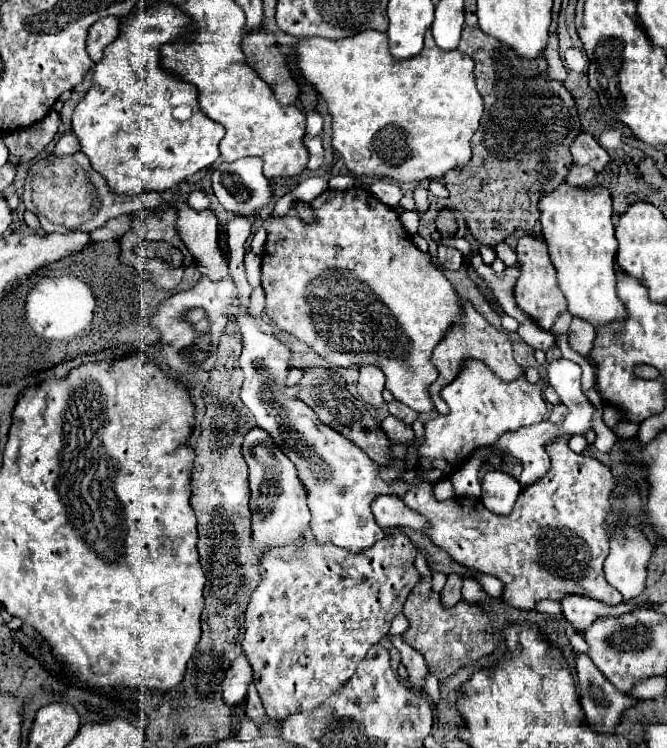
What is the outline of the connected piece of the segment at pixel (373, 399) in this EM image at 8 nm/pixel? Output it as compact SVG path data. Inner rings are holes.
M362 365L358 377L360 397L372 407L380 407L384 403L382 391L384 391L384 373L376 365Z

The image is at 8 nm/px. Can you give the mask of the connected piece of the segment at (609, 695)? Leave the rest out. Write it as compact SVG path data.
M576 653L574 655L576 663L576 675L580 683L580 703L586 713L586 719L590 725L604 725L604 727L616 727L618 717L622 715L624 709L634 705L634 697L620 693L602 677L598 667L590 661L586 653Z

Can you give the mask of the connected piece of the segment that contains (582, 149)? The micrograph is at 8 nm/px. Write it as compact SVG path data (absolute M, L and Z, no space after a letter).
M580 133L570 145L570 151L574 157L574 165L588 165L596 173L600 173L610 163L608 153L598 145L598 141L590 133Z

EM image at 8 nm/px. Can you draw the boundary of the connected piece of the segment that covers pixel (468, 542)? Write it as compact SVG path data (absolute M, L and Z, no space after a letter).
M558 439L546 445L546 451L552 459L550 471L530 487L524 487L512 513L510 515L494 515L490 513L480 499L474 497L452 497L446 501L438 501L432 495L432 485L424 483L412 487L404 497L404 505L422 513L428 519L428 529L424 531L426 537L440 549L444 549L456 563L476 569L480 573L498 577L504 581L504 595L502 599L516 607L516 609L534 609L534 605L542 599L560 601L564 595L584 595L590 599L598 599L606 605L622 603L622 595L606 581L602 565L608 557L608 535L602 527L610 503L608 495L614 487L614 477L606 465L590 455L574 453L566 439Z

